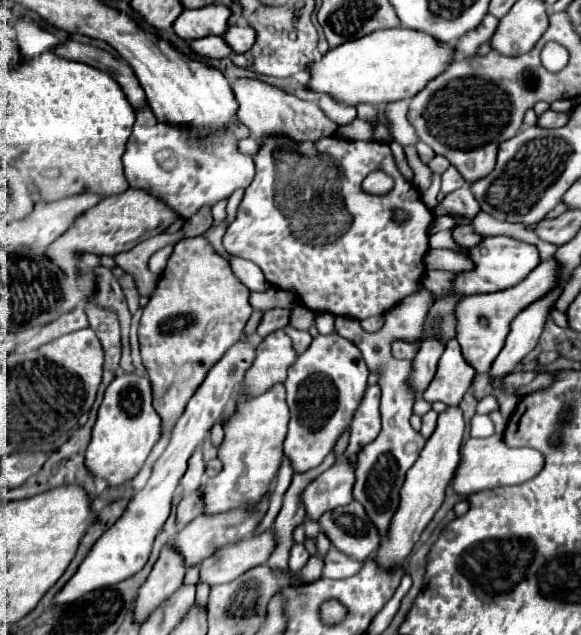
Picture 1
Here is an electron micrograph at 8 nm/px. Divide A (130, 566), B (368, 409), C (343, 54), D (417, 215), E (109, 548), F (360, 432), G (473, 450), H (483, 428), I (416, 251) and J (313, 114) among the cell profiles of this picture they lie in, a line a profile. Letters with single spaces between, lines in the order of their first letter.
A E
B F
C
D I
G
H
J

